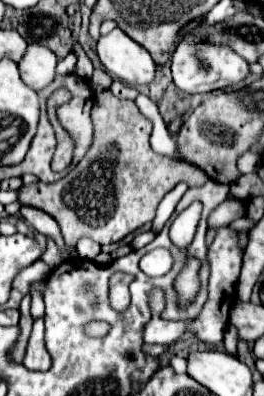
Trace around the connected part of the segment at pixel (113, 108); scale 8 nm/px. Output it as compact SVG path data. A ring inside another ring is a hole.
M103 91L95 99L91 119L93 119L93 125L95 125L93 145L91 145L89 153L83 157L83 161L67 177L63 177L55 183L37 181L37 183L31 183L31 185L23 185L19 189L19 203L37 207L37 209L49 213L59 223L63 239L71 249L75 249L75 241L79 237L89 237L89 239L97 241L99 245L109 245L109 243L121 241L125 235L133 233L141 225L155 219L155 209L157 209L159 201L177 183L185 181L185 183L189 183L189 187L195 187L195 185L203 185L209 179L195 165L185 163L185 161L169 159L165 155L155 153L149 147L149 137L151 137L153 123L137 109L135 101L117 99L111 91Z

